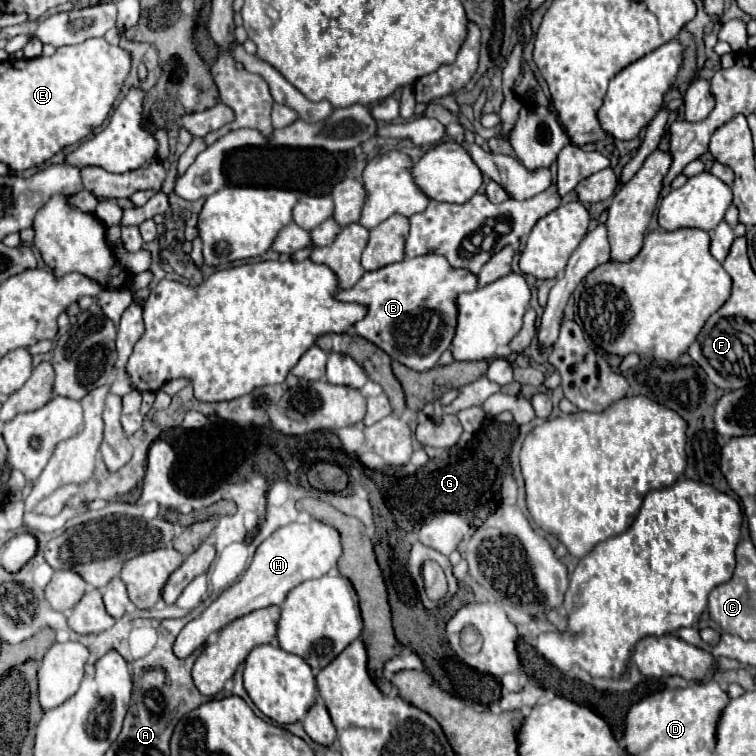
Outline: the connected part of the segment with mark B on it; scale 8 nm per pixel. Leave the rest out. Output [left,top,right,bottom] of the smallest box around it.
[334,255,476,371]

